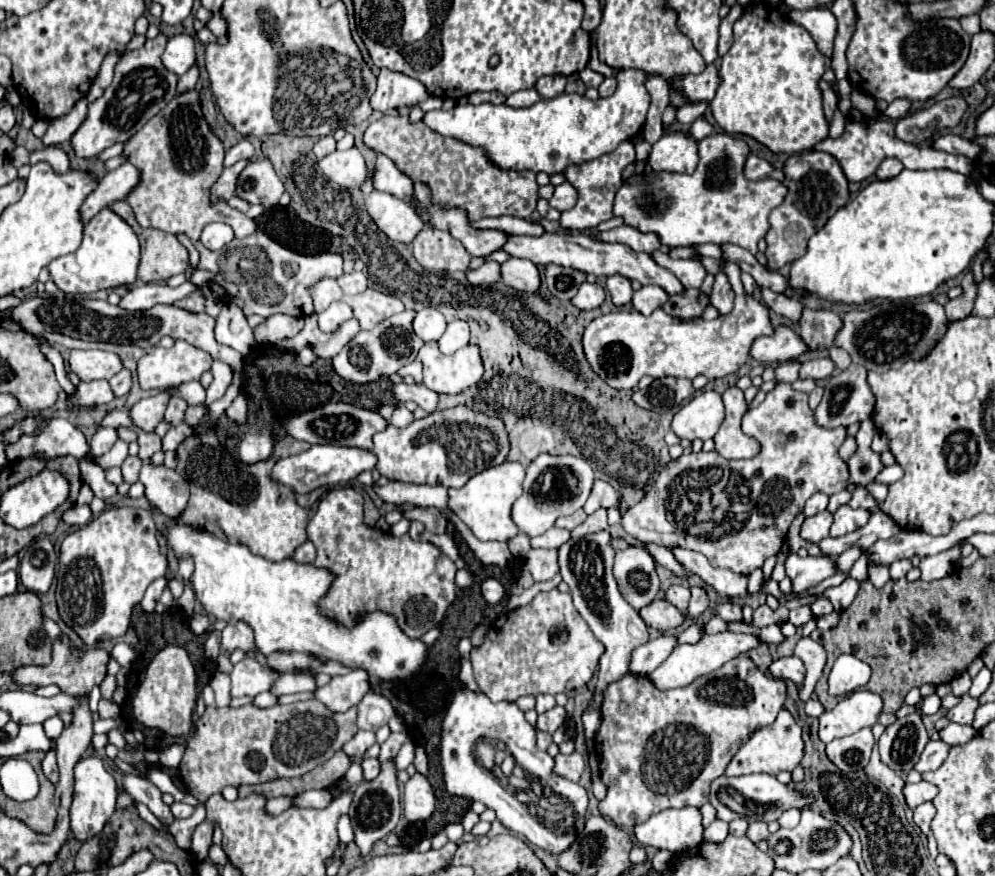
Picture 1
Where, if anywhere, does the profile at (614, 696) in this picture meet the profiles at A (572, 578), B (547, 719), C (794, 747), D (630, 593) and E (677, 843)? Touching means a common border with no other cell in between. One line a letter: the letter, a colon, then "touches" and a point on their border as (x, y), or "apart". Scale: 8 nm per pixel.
A: touches (602, 702)
B: apart
C: touches (749, 737)
D: apart
E: touches (664, 810)

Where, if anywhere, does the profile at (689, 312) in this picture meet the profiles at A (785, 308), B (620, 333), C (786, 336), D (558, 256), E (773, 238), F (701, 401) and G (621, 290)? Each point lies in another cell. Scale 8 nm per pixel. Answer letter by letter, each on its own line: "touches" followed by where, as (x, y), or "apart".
A: apart
B: touches (677, 317)
C: apart
D: touches (678, 294)
E: apart
F: apart
G: apart

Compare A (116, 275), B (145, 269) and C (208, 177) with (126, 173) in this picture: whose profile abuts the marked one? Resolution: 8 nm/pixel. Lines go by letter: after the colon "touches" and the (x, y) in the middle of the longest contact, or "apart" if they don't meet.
A: touches (97, 213)
B: touches (116, 200)
C: touches (140, 177)

